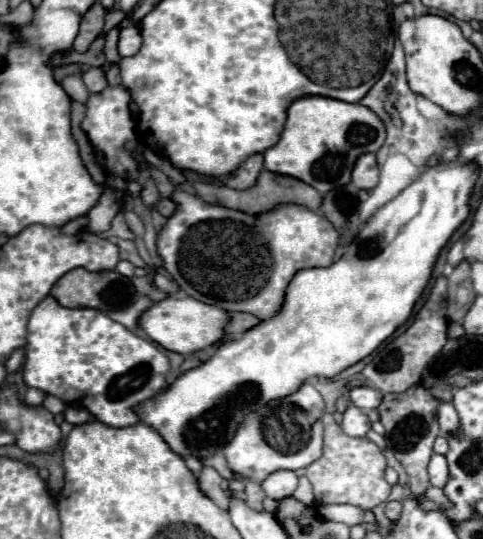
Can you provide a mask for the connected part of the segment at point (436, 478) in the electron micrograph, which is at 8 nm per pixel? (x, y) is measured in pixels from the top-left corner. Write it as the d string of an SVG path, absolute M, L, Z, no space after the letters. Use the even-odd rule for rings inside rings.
M433 454L429 462L429 480L433 486L443 488L449 480L449 470L447 470L447 460L441 454Z

